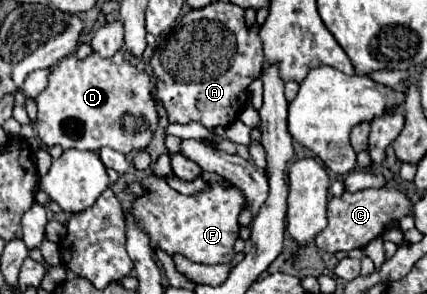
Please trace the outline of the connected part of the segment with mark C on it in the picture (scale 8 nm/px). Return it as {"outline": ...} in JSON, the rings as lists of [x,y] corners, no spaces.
{"outline":[[[379,187],[379,189],[365,189],[357,193],[343,193],[341,197],[331,197],[327,207],[327,219],[329,225],[315,237],[315,245],[321,251],[337,253],[337,251],[351,251],[351,249],[363,249],[369,241],[383,235],[383,231],[403,217],[411,215],[411,199],[391,187]]]}

